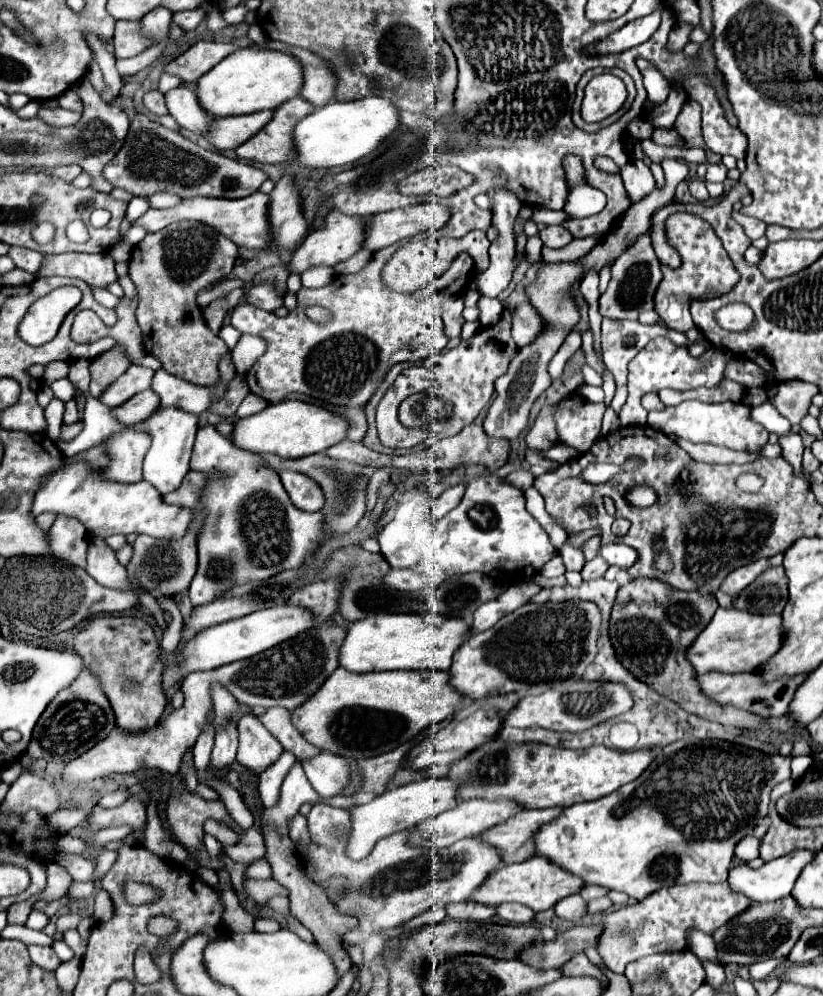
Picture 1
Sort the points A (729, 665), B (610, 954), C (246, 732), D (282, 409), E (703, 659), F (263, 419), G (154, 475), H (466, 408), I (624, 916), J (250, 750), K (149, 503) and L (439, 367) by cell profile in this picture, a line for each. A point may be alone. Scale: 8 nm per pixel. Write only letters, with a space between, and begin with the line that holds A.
A E
B I
C J
D F
G
H L
K

